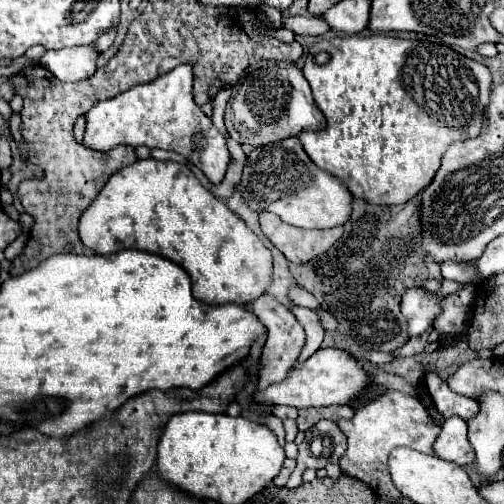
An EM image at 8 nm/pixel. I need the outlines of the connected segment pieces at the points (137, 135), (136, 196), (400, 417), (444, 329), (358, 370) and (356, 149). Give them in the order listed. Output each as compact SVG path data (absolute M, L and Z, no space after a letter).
M179 65L173 71L161 75L157 81L137 85L109 101L101 101L85 117L87 129L83 145L99 153L107 153L117 145L145 145L151 149L157 147L177 151L195 167L199 167L203 175L215 185L223 181L231 163L225 137L193 101L193 71L189 65Z
M151 157L139 159L109 177L101 193L83 211L79 237L85 247L99 255L117 253L121 249L139 249L177 263L191 277L193 297L207 305L247 305L267 291L273 275L271 251L261 239L223 201L211 195L189 167L175 161L155 161Z
M387 391L379 399L361 407L351 421L337 421L337 425L349 443L347 453L339 459L341 471L369 485L379 497L389 497L393 501L401 499L401 493L393 485L387 469L387 459L391 451L395 447L409 447L433 455L433 441L441 431L441 427L435 425L435 421L429 417L427 409L419 403L417 397L399 391Z
M465 285L461 291L445 297L443 311L433 323L433 327L441 331L441 335L459 335L459 331L465 329L465 317L473 299L473 291L473 285Z
M327 347L327 349L319 349L315 355L311 355L299 369L289 371L285 381L269 385L265 391L257 391L253 395L253 399L257 403L291 405L291 407L297 407L297 409L347 405L369 383L371 383L369 373L363 369L363 365L351 353L347 353L343 349L337 349L337 347Z
M347 35L347 37L321 39L321 41L317 41L309 47L309 53L307 53L307 59L305 59L305 65L303 65L303 75L313 89L315 103L319 105L319 109L323 111L323 115L327 119L325 129L321 129L321 131L301 131L299 133L299 139L303 143L305 153L323 171L333 173L335 177L343 179L355 199L365 199L365 201L377 203L377 205L407 203L421 189L425 189L433 181L433 177L435 177L435 173L441 165L441 157L447 151L447 147L455 141L473 139L481 133L481 121L483 121L485 109L489 105L489 93L491 93L491 73L485 65L481 65L473 59L467 59L465 55L461 55L461 53L453 51L451 47L441 45L441 43L433 43L433 41L427 41L427 39L423 43L423 41L417 41L417 39L399 39L399 37L391 37L391 35Z

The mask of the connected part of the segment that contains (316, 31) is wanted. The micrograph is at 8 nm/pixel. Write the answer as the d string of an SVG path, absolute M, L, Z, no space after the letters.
M285 17L283 27L291 29L297 35L323 35L331 29L321 17Z

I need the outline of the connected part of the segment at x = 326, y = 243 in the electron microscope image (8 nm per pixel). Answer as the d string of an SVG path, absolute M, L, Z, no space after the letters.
M267 211L259 215L259 223L261 223L263 235L291 263L307 263L323 255L343 235L343 227L333 227L323 231L305 231L305 229L283 223L277 215Z

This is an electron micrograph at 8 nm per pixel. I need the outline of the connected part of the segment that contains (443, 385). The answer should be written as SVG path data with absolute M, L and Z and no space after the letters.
M425 369L425 379L427 379L427 389L429 389L433 401L445 419L459 415L467 421L473 415L477 415L479 403L471 397L465 397L465 395L451 391L447 381L435 369Z

